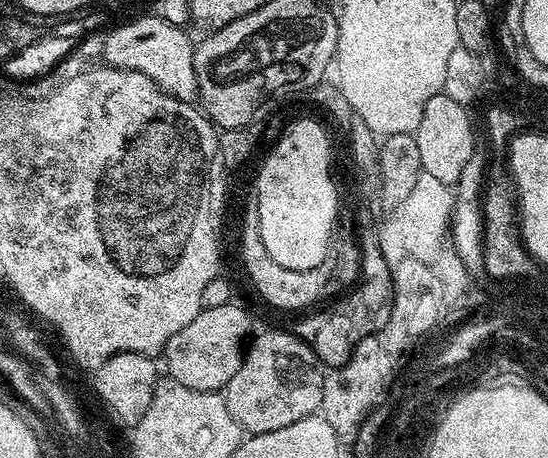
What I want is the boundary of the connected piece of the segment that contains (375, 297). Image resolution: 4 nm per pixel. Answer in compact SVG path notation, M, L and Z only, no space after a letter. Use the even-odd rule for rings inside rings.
M372 235L359 243L361 252L359 273L355 280L357 284L337 302L319 311L315 318L302 317L293 327L295 335L310 345L324 367L332 369L344 365L356 346L367 336L381 330L392 314L394 269L386 251L380 252L377 266L367 266L367 246L373 246L376 242L378 239Z

